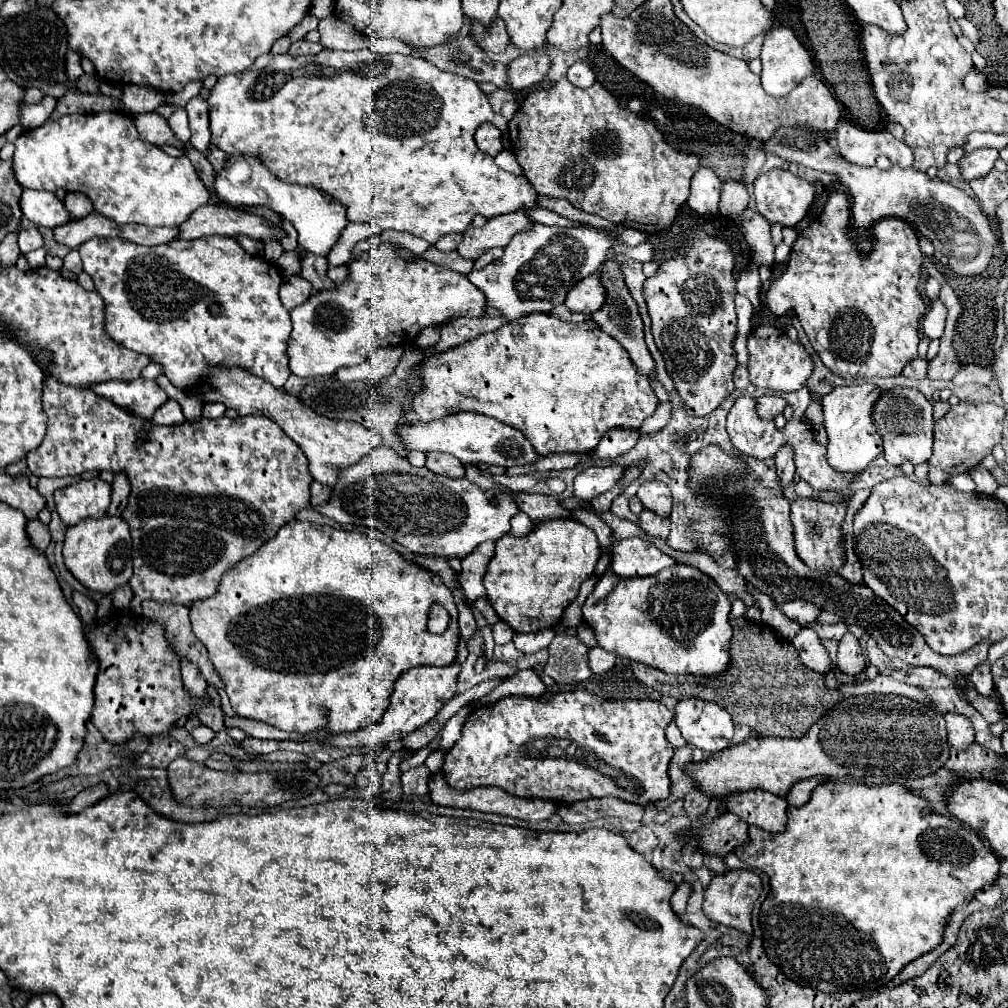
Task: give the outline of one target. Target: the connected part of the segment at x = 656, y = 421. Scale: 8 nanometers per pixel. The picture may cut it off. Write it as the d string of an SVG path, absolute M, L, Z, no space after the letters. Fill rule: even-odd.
M659 403L655 413L639 427L639 433L641 435L651 435L651 433L657 433L661 427L665 427L669 423L669 417L671 417L671 405L669 403Z

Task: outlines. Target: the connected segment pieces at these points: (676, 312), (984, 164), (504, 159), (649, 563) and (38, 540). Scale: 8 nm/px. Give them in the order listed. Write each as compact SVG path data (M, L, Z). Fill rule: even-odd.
M687 229L681 247L673 259L661 263L659 271L645 281L643 295L649 307L649 315L653 321L653 337L661 353L665 353L667 369L675 381L677 391L681 393L681 401L685 401L685 409L689 413L705 415L711 413L725 397L735 389L733 385L733 369L737 367L737 359L733 353L733 341L737 333L737 315L735 315L735 255L727 241L721 237L707 235L701 229Z
M981 147L981 149L975 149L975 151L967 153L959 163L963 179L971 181L971 179L985 177L993 169L997 157L999 157L997 149L989 149L989 147Z
M503 149L501 153L497 153L497 157L495 157L495 163L497 163L501 169L509 171L509 173L517 173L517 175L521 175L521 167L517 165L517 161L515 161L515 155L513 155L511 151L507 151L507 149Z
M581 509L581 511L573 511L573 517L575 517L579 523L583 523L583 525L587 525L587 527L591 527L591 529L595 531L595 535L597 535L597 539L599 539L601 551L603 551L603 553L609 553L609 557L611 557L611 571L613 571L615 575L619 575L619 577L625 577L625 579L647 577L647 575L659 573L659 571L665 569L665 567L673 567L673 565L675 565L675 559L673 559L673 557L665 555L665 553L659 551L653 543L649 543L649 541L645 541L645 539L641 539L641 537L629 537L629 539L617 541L617 539L613 537L613 529L611 529L607 523L603 523L595 513L589 513L589 511Z
M33 519L27 523L27 535L31 539L31 543L39 549L39 551L45 551L45 547L49 545L51 541L51 535L49 535L49 527L45 523L41 523L39 519Z

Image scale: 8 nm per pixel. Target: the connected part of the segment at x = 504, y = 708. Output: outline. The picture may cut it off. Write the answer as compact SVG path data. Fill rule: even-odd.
M571 689L571 691L545 691L539 697L521 697L521 695L509 695L499 699L497 703L491 705L481 705L473 709L467 715L467 721L461 729L459 741L445 753L445 765L443 765L443 775L447 783L455 789L471 789L471 787L499 787L503 791L509 791L519 797L531 797L531 799L549 799L555 803L575 803L575 801L585 801L585 799L595 799L595 797L605 797L613 795L617 799L629 801L629 803L655 803L659 799L665 799L669 795L669 777L667 777L667 767L673 757L673 747L665 739L665 725L673 719L675 715L661 703L653 699L605 699L601 695L593 695L589 689Z

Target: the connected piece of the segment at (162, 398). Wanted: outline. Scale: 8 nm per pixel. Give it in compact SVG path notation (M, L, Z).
M133 379L133 381L103 381L89 385L95 395L109 399L121 409L133 413L141 419L151 419L153 413L169 401L167 393L149 379Z

